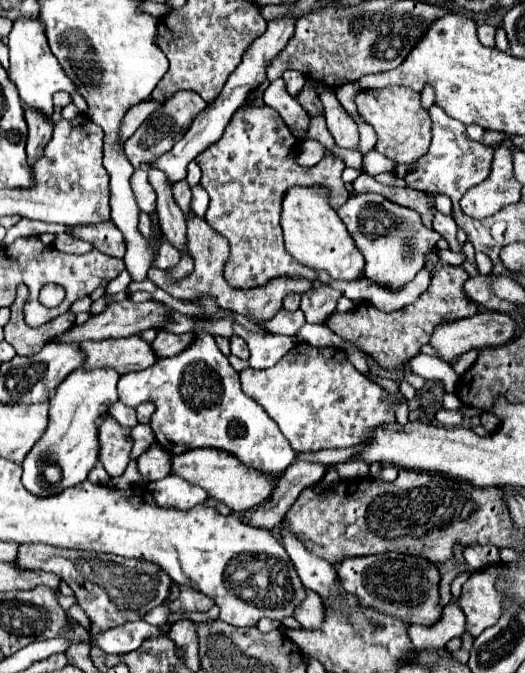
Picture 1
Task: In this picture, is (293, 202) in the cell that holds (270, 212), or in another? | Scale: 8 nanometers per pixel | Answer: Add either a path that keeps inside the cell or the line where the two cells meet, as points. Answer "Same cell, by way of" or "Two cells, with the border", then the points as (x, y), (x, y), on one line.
Two cells, with the border (286, 249), (280, 221), (281, 206), (288, 189), (291, 189), (293, 186), (327, 185), (331, 189), (331, 202), (333, 206)

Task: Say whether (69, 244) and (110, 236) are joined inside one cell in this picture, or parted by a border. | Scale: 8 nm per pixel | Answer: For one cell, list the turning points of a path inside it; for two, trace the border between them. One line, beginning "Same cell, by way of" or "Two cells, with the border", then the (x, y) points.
Two cells, with the border (69, 233), (70, 235), (72, 235), (72, 237), (77, 237), (78, 239), (88, 241), (88, 243), (91, 243), (95, 248)

